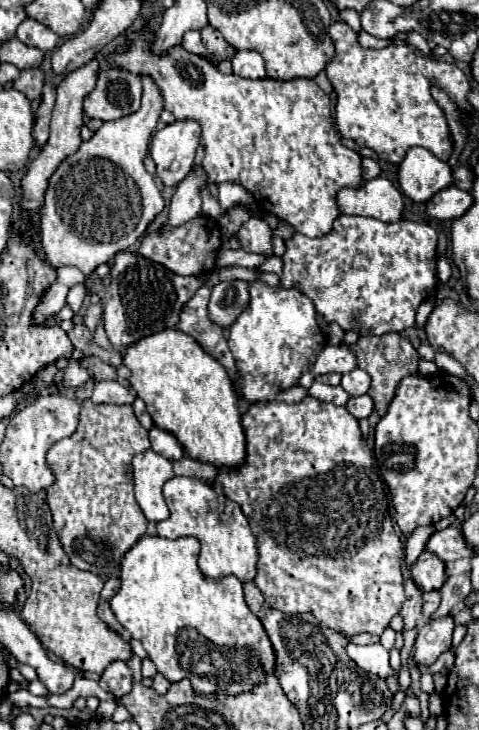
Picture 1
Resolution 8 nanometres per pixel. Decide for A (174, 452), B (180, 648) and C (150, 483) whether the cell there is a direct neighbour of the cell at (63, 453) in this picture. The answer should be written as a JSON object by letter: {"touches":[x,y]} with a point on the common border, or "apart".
{"A":{"touches":[149,440]},"B":{"touches":[130,548]},"C":{"touches":[133,486]}}

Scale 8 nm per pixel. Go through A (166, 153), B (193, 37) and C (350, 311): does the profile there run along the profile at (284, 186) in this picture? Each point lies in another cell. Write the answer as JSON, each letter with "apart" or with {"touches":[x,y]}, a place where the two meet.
{"A":{"touches":[195,122]},"B":{"touches":[192,52]},"C":{"touches":[318,236]}}

